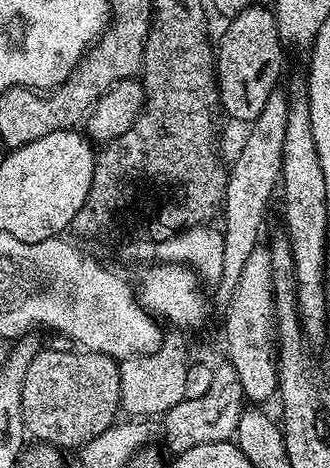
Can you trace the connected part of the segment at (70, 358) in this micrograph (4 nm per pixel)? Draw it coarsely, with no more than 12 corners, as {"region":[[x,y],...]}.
{"region":[[39,350],[27,436],[77,449],[114,426],[119,360]]}

